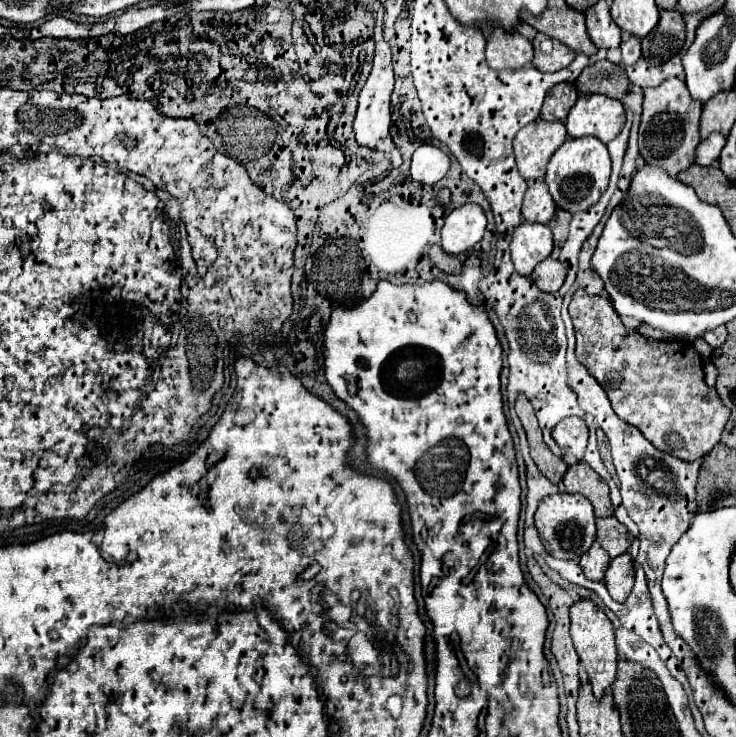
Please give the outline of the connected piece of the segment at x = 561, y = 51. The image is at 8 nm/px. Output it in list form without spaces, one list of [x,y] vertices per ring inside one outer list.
[[[537,35],[535,41],[533,41],[533,47],[535,47],[535,59],[533,59],[533,65],[539,69],[539,71],[559,71],[559,69],[565,69],[573,63],[575,59],[575,53],[559,43],[557,39],[553,39],[553,51],[549,55],[541,53],[539,49],[539,43],[545,39],[545,35]]]

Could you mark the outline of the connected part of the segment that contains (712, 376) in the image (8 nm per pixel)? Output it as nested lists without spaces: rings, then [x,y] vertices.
[[[711,358],[704,360],[703,370],[705,375],[705,382],[710,387],[714,387],[718,376],[718,371],[716,366],[711,361]]]

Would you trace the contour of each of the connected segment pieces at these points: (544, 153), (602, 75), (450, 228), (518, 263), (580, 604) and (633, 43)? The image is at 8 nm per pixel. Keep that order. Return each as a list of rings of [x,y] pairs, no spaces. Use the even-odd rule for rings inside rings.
[[[543,119],[523,127],[513,139],[515,159],[521,177],[525,181],[541,181],[545,177],[551,155],[567,141],[567,129],[563,121],[547,123]]]
[[[599,61],[583,69],[575,81],[579,93],[601,93],[613,99],[623,99],[629,93],[629,77],[621,65]]]
[[[463,205],[453,209],[443,225],[443,249],[451,255],[459,255],[483,239],[485,213],[479,205]]]
[[[521,223],[511,239],[511,257],[519,275],[529,277],[533,269],[549,257],[553,249],[553,237],[547,225]]]
[[[581,599],[575,605],[571,605],[571,639],[581,659],[581,665],[589,675],[589,683],[593,687],[595,697],[603,697],[617,677],[617,647],[611,621],[595,603]]]
[[[631,35],[627,41],[623,41],[621,53],[623,53],[623,65],[635,65],[635,61],[639,61],[639,57],[641,57],[639,39]]]

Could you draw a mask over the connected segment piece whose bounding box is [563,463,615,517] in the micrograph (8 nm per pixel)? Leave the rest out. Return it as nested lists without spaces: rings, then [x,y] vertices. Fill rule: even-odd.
[[[587,463],[571,465],[563,477],[563,485],[567,493],[581,493],[587,497],[595,507],[595,517],[611,517],[615,513],[607,483]]]

